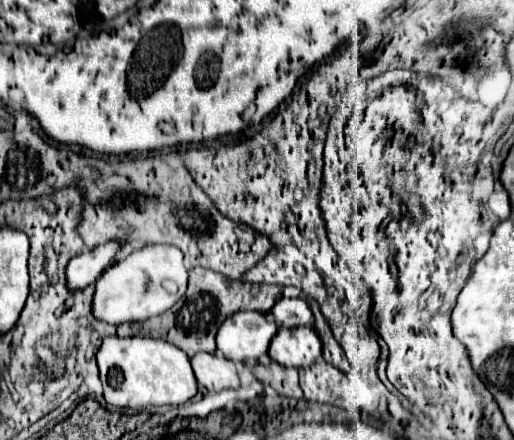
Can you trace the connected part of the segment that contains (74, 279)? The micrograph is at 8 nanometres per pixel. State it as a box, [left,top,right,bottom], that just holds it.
[67,240,121,290]

